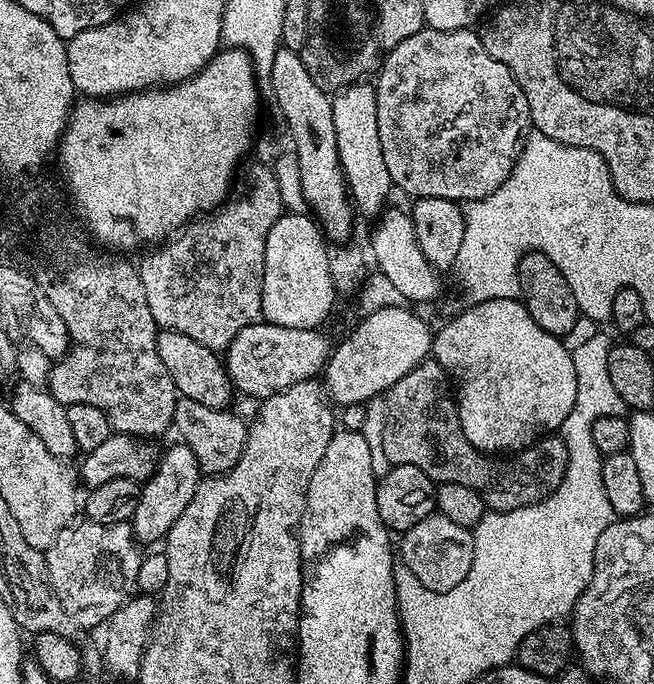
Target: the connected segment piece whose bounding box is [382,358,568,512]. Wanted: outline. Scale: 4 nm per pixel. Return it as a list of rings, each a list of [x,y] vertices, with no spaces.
[[[429,358],[388,389],[382,434],[386,458],[394,466],[418,466],[437,485],[470,486],[478,490],[489,509],[497,512],[528,507],[551,495],[567,472],[567,446],[561,437],[549,434],[507,458],[480,452],[462,430],[458,400],[448,380],[449,372],[434,358]]]

